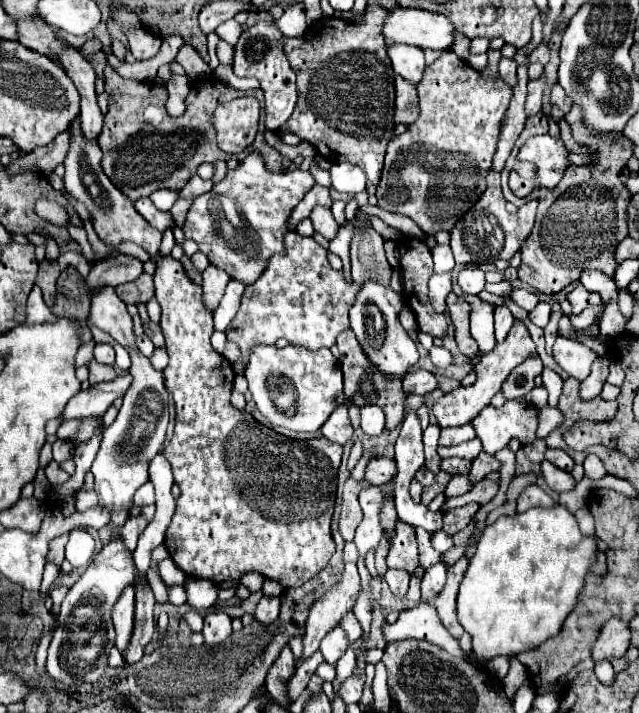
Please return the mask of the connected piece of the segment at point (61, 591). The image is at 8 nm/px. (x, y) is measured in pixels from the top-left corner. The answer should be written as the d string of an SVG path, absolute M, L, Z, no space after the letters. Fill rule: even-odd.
M61 586L61 587L53 589L50 594L50 597L53 601L51 612L54 613L52 615L53 615L55 623L57 623L57 620L58 620L56 613L60 611L61 603L64 600L65 596L67 595L68 591L69 591L68 587Z

